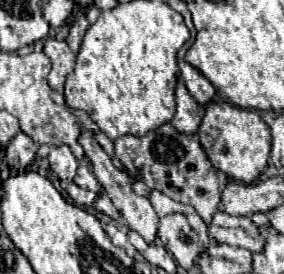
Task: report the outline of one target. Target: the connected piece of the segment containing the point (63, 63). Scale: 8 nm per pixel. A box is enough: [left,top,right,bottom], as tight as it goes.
[44,38,76,92]

